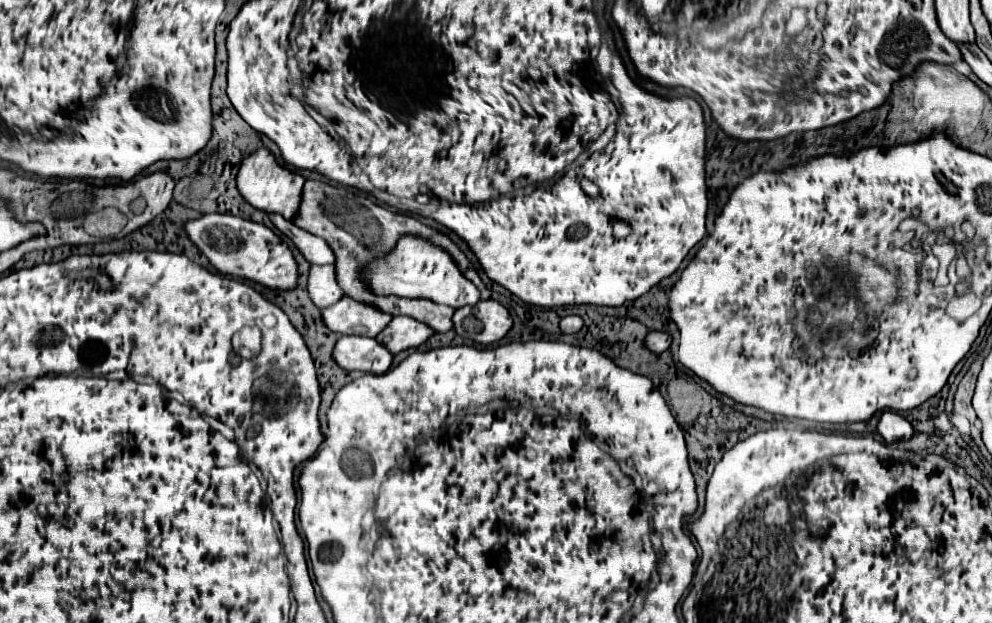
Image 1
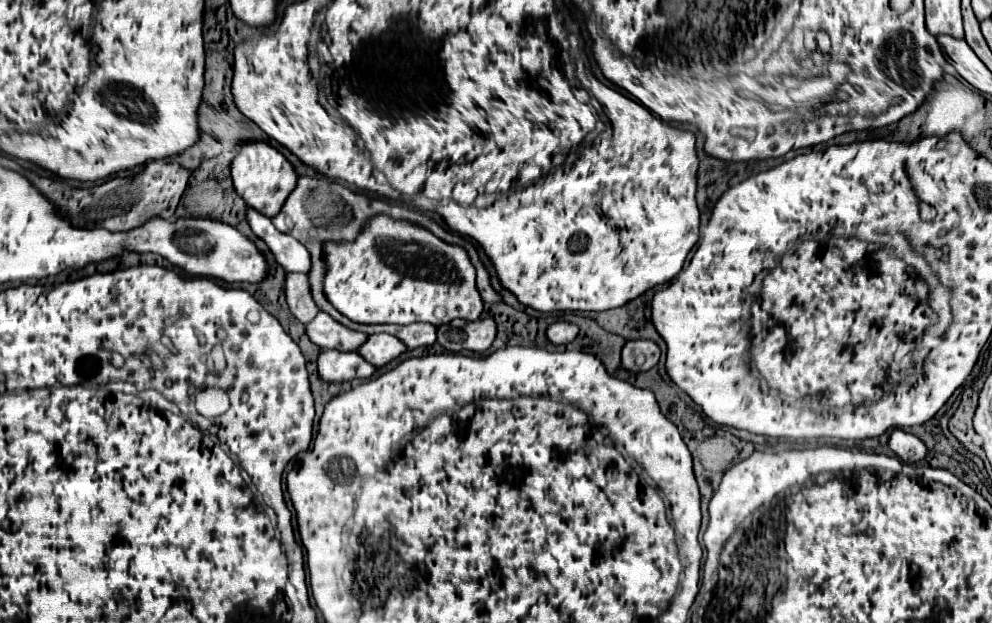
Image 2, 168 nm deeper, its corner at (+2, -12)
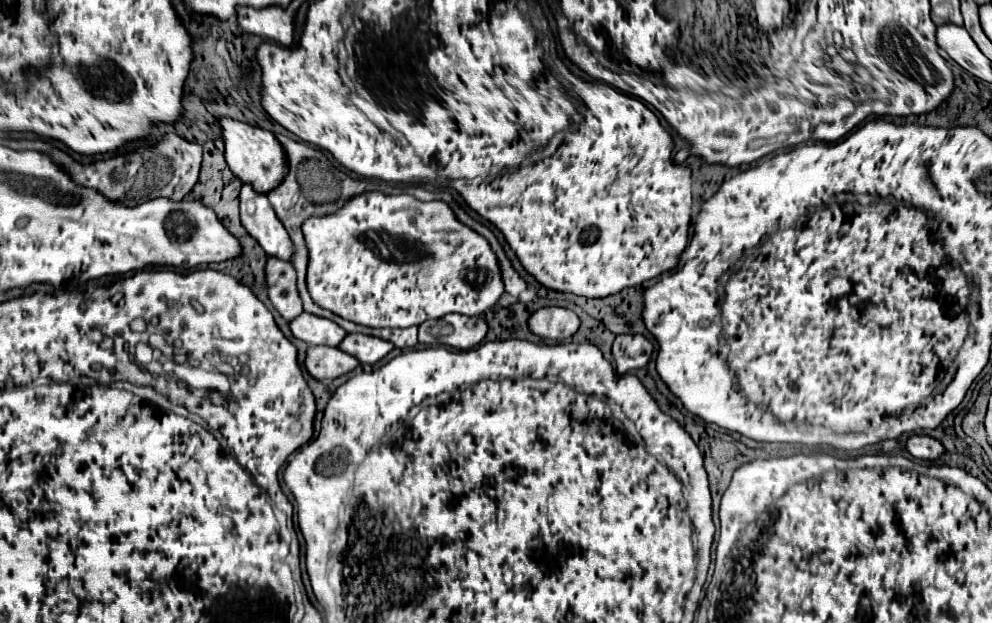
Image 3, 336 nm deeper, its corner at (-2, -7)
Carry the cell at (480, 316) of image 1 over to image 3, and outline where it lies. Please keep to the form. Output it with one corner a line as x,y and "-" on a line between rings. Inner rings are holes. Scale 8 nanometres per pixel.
450,313
436,321
426,321
418,327
420,343
446,345
456,349
472,349
480,345
486,333
488,323
482,317
468,317
460,313

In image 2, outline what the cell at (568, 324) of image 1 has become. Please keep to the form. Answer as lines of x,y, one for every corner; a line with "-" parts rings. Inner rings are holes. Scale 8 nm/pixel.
554,322
546,328
546,336
554,344
568,344
576,338
576,334
578,334
578,326
570,322

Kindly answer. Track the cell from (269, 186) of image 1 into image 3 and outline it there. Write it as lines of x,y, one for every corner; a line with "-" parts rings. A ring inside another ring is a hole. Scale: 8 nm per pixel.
224,119
220,121
222,125
222,135
224,135
224,155
226,155
226,163
230,167
230,171
246,185
252,185
252,189
256,193
270,193
272,189
276,189
284,177
288,175
288,157
286,151
282,147
282,143
276,139
274,133
264,131
260,127
252,127
252,125
244,125
232,119

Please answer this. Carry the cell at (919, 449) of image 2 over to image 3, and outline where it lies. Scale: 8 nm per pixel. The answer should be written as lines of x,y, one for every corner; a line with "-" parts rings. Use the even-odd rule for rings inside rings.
912,435
906,441
906,449
912,457
916,459
926,459
926,461
934,461
944,453
944,447
940,445
940,441
936,441
934,437
928,435

